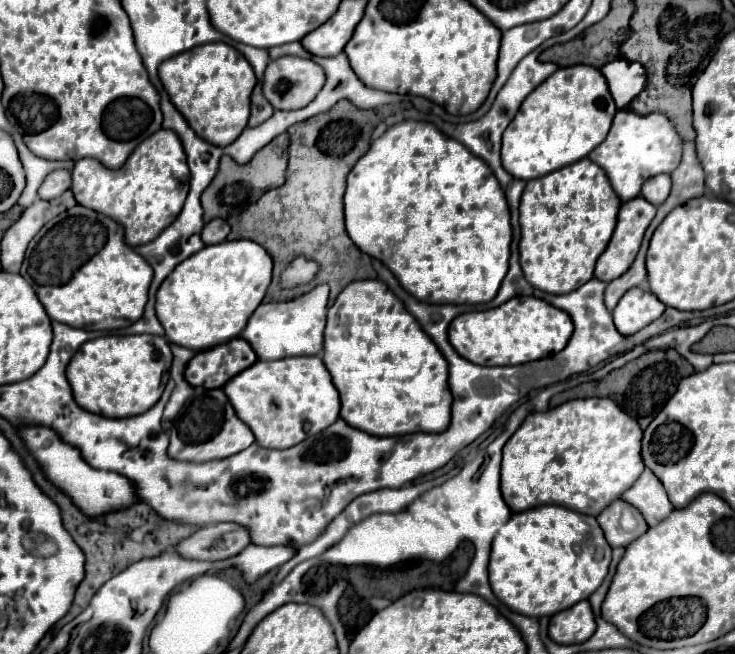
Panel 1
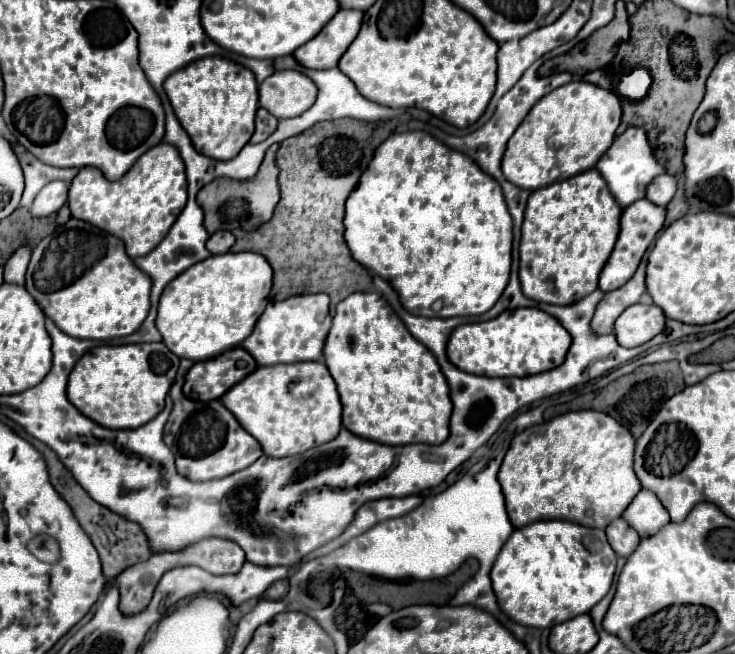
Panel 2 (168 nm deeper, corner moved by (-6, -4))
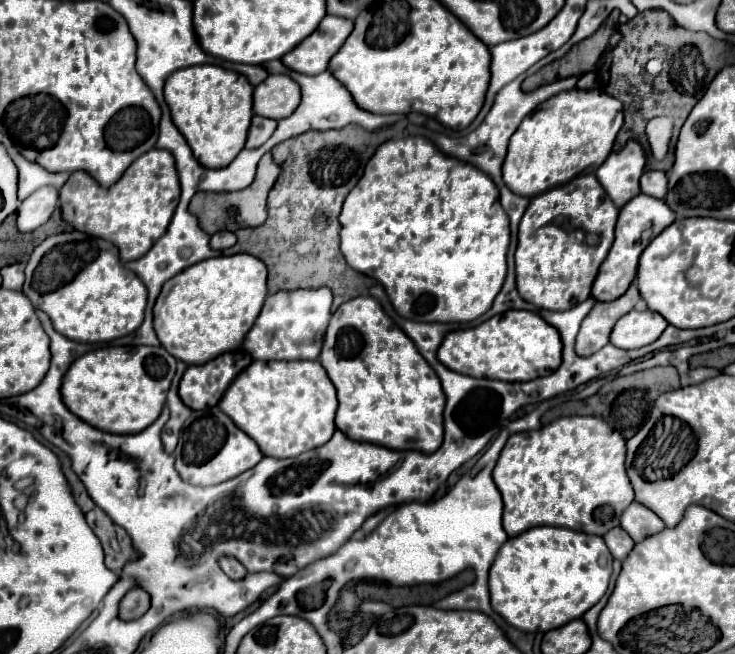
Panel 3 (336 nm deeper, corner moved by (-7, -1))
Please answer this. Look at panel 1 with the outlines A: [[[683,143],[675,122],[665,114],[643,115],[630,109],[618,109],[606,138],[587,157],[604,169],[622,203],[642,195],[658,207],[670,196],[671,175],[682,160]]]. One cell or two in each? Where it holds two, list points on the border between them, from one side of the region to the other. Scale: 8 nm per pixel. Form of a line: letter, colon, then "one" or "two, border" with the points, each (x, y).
A: two, border (670, 175), (664, 172), (652, 175), (642, 184), (641, 194)

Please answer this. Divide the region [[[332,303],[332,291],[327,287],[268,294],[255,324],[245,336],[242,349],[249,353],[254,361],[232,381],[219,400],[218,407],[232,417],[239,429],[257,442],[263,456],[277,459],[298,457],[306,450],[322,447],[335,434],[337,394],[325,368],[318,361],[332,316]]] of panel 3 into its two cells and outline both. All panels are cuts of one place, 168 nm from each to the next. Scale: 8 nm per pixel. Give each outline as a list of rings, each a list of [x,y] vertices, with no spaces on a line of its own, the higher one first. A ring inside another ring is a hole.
[[[305,288],[268,294],[255,324],[247,332],[242,349],[259,361],[318,360],[332,311],[331,289]]]
[[[318,360],[259,361],[239,373],[225,390],[218,407],[232,417],[235,425],[257,442],[263,456],[277,459],[298,457],[306,450],[322,447],[336,431],[338,400],[334,385]]]

